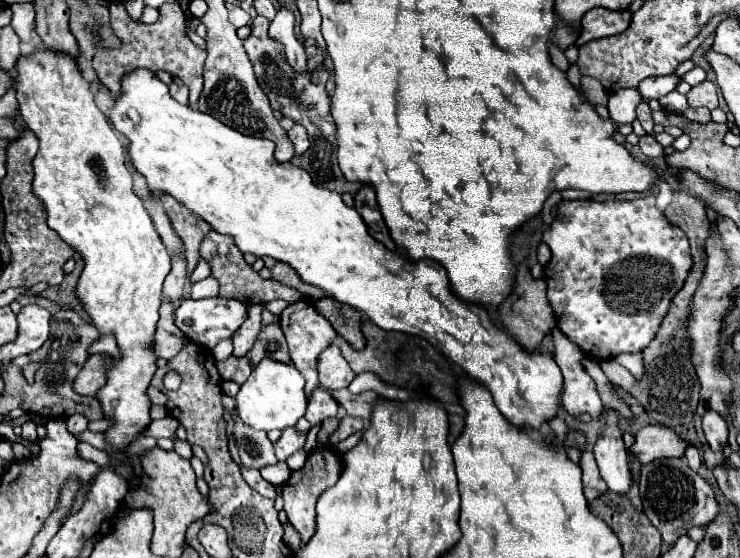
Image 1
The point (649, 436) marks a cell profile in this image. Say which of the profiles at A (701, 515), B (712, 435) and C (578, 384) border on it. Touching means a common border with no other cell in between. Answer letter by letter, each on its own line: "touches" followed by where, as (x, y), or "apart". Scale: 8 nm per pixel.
A: touches (662, 458)
B: apart
C: apart

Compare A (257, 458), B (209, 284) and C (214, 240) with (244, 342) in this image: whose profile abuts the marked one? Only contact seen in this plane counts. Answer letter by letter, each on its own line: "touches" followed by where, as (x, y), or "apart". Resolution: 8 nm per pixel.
A: apart
B: apart
C: touches (255, 303)

